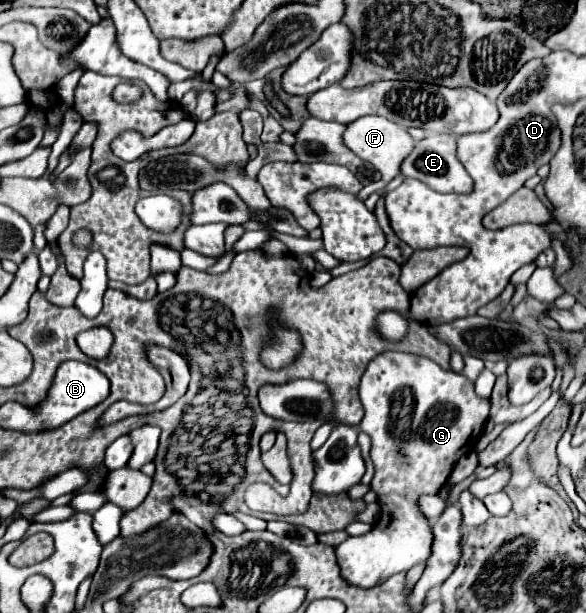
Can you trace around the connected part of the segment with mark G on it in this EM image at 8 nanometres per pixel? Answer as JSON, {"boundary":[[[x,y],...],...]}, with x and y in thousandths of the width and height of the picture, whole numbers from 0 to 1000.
{"boundary":[[[657,576],[637,586],[613,628],[613,648],[623,667],[623,680],[613,690],[613,700],[633,713],[633,752],[640,759],[640,775],[633,785],[633,801],[643,804],[650,843],[637,866],[589,879],[572,892],[575,915],[582,925],[582,938],[589,948],[613,958],[637,958],[654,951],[660,941],[698,931],[712,918],[729,918],[739,892],[739,860],[735,850],[715,830],[715,811],[722,808],[749,808],[749,798],[759,791],[773,759],[787,746],[787,732],[804,719],[804,732],[817,710],[824,706],[824,693],[834,684],[834,654],[821,651],[807,638],[807,625],[790,612],[753,602],[735,586],[722,586],[698,576]]]}

